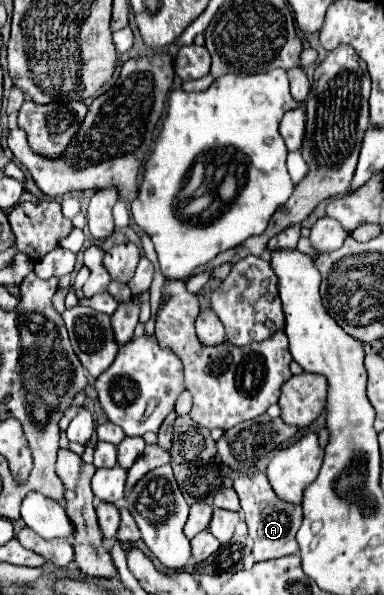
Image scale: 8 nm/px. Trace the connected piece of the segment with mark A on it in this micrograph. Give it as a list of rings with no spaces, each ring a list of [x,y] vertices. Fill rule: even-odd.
[[[263,472],[239,474],[233,482],[233,488],[239,494],[241,508],[243,508],[243,514],[245,514],[245,522],[249,526],[249,536],[253,540],[255,562],[295,554],[299,550],[295,534],[297,534],[297,530],[301,526],[301,518],[303,518],[301,506],[293,506],[293,504],[287,504],[287,502],[279,500],[275,496],[273,488],[269,486],[269,480]]]

